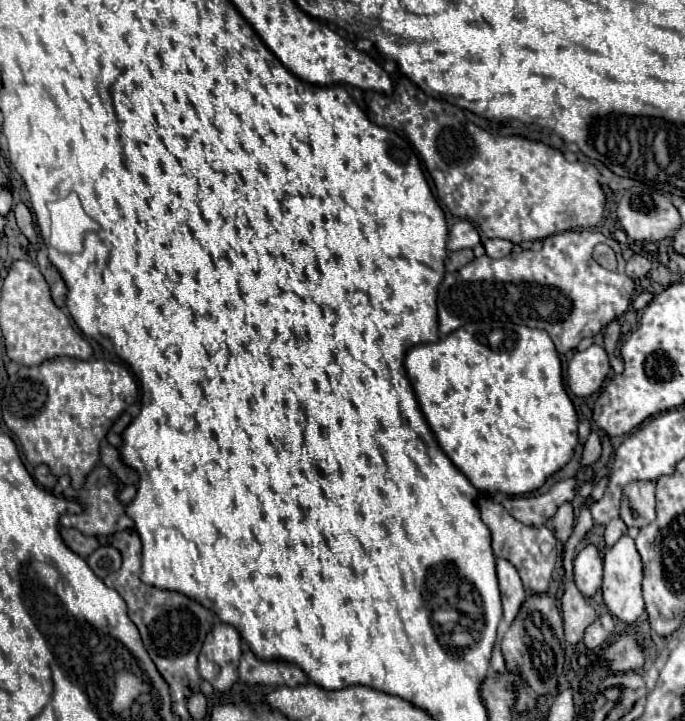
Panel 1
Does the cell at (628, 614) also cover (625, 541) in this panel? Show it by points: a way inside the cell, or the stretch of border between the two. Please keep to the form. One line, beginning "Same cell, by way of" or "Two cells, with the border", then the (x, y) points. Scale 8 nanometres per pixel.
Same cell, by way of (628, 609)

